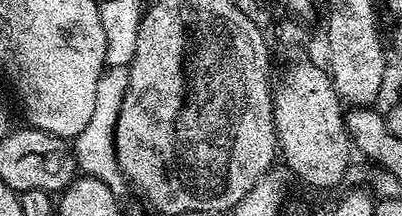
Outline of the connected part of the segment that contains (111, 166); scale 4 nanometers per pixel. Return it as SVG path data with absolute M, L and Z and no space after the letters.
M107 66L96 85L96 105L92 108L92 117L88 117L84 129L80 129L80 133L72 140L77 170L82 175L96 177L98 181L104 181L104 185L108 185L108 189L112 189L112 193L119 197L125 196L128 184L116 161L114 138L116 137L116 117L120 117L120 105L124 105L124 93L128 89L129 76L129 70L125 66Z

